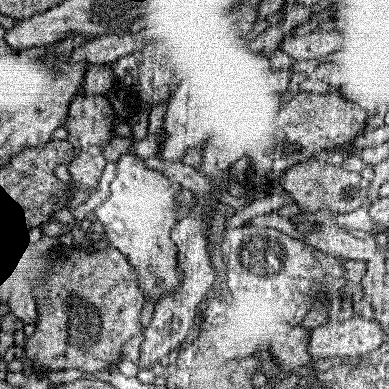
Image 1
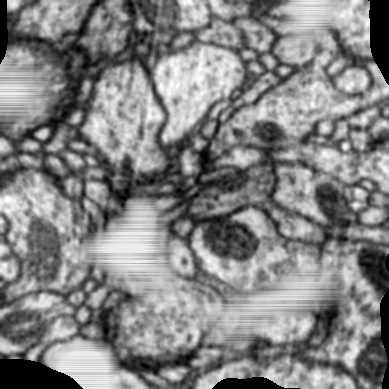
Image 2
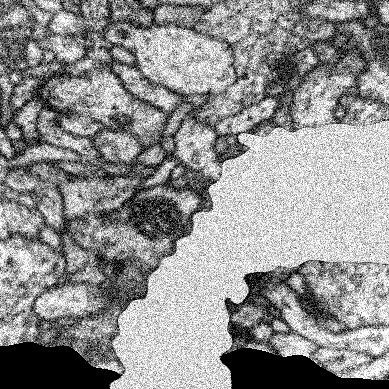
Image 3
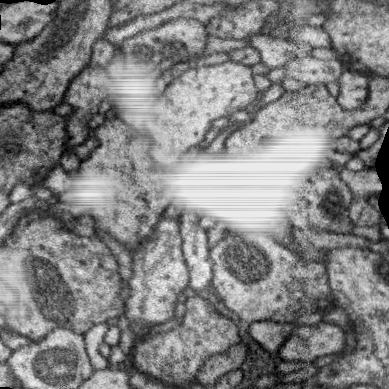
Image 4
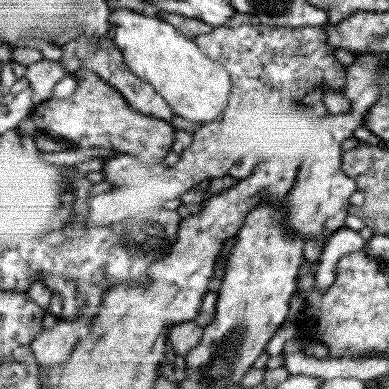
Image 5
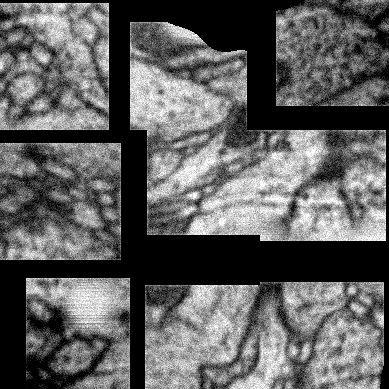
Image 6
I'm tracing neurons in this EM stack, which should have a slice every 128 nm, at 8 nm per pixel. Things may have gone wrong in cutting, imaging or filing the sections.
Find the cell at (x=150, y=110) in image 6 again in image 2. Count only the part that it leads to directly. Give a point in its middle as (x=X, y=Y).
(x=188, y=87)

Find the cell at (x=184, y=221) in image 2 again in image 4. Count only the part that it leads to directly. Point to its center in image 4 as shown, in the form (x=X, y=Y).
(x=218, y=232)

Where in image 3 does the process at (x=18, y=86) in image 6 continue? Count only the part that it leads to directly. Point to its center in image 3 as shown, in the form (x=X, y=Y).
(x=65, y=50)

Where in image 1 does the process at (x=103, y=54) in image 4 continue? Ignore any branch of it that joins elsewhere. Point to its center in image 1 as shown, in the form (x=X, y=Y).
(x=99, y=80)

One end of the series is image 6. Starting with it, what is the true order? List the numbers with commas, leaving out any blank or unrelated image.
6, 5, 3, 1, 4, 2

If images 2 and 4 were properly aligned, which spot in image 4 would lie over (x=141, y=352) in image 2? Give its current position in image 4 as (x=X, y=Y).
(x=165, y=379)

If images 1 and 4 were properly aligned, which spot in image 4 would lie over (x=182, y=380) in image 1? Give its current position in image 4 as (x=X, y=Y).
(x=151, y=363)

